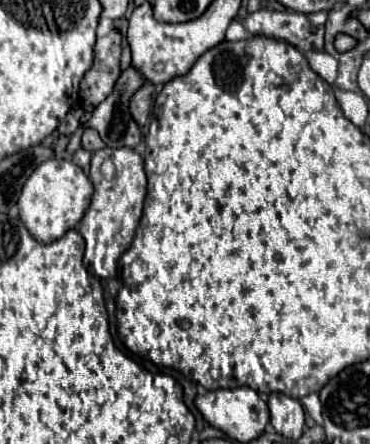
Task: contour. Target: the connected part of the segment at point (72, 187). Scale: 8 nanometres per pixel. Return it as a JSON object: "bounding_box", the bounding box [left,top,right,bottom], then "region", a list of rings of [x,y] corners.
{"bounding_box":[17,159,93,243],"region":[[[47,159],[25,181],[21,197],[17,201],[19,217],[39,243],[51,243],[81,221],[83,213],[89,207],[91,195],[93,195],[93,183],[79,165],[75,165],[71,159],[61,159],[61,161]]]}

